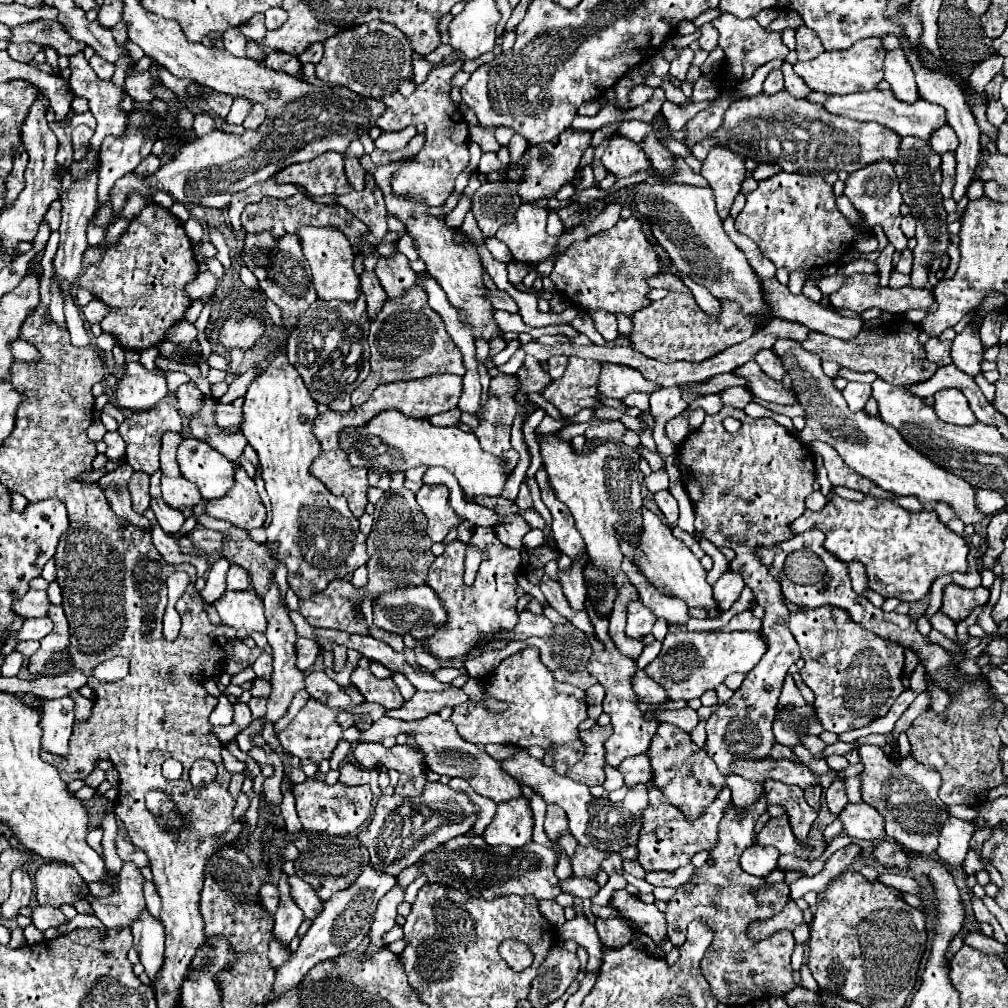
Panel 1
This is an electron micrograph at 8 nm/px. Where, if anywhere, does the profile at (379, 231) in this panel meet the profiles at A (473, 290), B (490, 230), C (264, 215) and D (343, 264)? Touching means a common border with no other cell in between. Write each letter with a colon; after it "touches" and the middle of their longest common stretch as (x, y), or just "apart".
A: touches (379, 188)
B: apart
C: touches (353, 215)
D: apart

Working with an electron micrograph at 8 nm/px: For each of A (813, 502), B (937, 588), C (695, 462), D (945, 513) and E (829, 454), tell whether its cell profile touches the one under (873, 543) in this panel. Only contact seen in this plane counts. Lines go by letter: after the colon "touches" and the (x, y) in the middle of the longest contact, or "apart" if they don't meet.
A: touches (817, 510)
B: touches (937, 578)
C: touches (794, 520)
D: touches (936, 515)
E: touches (879, 498)

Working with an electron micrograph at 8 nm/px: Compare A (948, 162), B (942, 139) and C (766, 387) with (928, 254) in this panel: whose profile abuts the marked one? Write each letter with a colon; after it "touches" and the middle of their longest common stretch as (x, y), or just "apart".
A: touches (941, 177)
B: touches (932, 148)
C: apart

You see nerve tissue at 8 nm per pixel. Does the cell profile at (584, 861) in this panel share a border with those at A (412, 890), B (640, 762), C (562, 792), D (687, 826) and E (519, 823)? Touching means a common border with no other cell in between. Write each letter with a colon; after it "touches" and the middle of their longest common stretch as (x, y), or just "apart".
A: apart
B: apart
C: touches (592, 846)
D: apart
E: apart

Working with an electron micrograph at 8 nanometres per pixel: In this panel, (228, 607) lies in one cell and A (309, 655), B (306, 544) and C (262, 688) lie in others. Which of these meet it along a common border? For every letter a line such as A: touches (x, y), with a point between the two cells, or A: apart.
A: apart
B: apart
C: apart

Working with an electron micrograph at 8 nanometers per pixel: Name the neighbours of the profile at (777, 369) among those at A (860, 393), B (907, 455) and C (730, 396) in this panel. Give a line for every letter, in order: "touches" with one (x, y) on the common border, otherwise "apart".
A: apart
B: touches (781, 359)
C: apart

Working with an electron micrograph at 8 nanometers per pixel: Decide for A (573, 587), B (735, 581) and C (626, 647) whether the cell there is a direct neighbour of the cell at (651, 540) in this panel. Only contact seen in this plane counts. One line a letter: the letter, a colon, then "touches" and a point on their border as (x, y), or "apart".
A: apart
B: touches (714, 600)
C: touches (639, 534)

